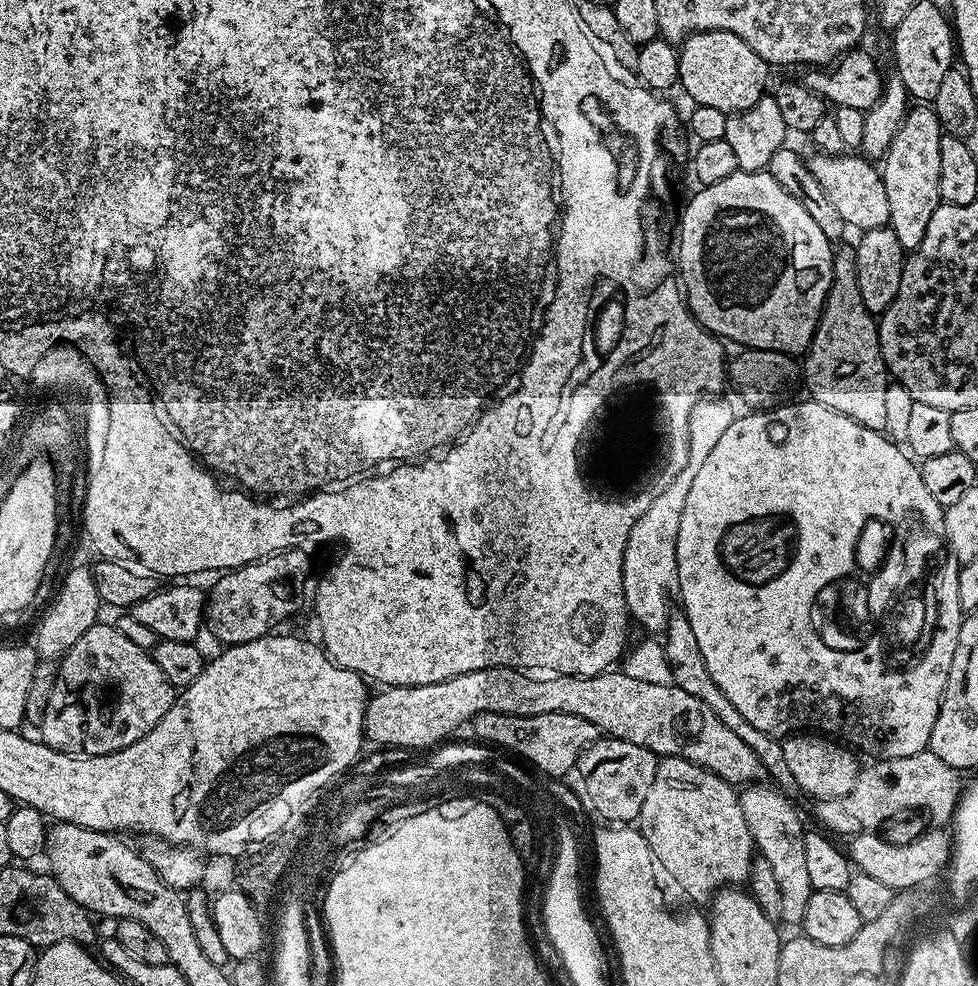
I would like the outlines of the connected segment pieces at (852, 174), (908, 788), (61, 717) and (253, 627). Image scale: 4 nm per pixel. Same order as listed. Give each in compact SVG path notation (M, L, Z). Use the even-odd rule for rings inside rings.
M860 154L843 156L813 155L810 160L812 173L822 182L828 191L830 202L834 202L834 210L842 214L845 225L849 229L860 228L861 233L887 225L890 218L890 202L886 202L886 186L883 175L878 171L871 159Z
M925 750L906 758L877 759L869 764L872 764L869 768L861 767L857 771L854 786L845 796L825 796L815 801L816 816L826 827L823 829L837 837L853 838L864 833L875 833L899 812L929 812L937 820L937 825L953 823L962 793L961 773L946 766L938 754Z
M98 622L90 630L86 630L86 634L82 634L82 638L78 638L78 642L74 642L74 646L64 653L58 664L56 681L54 682L54 694L50 694L50 702L46 706L46 714L38 726L38 732L40 732L38 736L43 743L50 745L50 747L59 752L68 752L72 756L108 756L112 752L122 750L126 746L130 746L142 739L162 719L166 714L166 710L172 708L174 689L166 678L166 674L162 674L162 670L158 670L158 666L153 662L151 655L147 651L140 649L133 642L130 642L130 639L120 633L111 623L104 623Z
M288 546L283 551L274 552L271 556L265 556L263 560L256 560L253 564L244 564L235 570L228 570L224 576L209 591L204 606L204 619L206 628L212 631L216 640L221 640L221 645L231 646L245 644L251 640L257 640L269 635L275 624L283 622L287 616L292 616L304 603L310 600L310 584L308 579L312 576L312 560L303 552L303 547Z

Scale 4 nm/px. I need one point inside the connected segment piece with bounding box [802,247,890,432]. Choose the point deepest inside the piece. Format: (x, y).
(843, 369)

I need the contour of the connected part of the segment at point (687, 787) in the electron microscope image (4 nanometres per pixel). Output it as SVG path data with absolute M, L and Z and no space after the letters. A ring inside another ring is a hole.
M666 756L657 763L638 831L646 838L657 865L684 888L696 903L693 905L707 905L720 889L743 885L749 879L754 845L737 789L694 762Z

